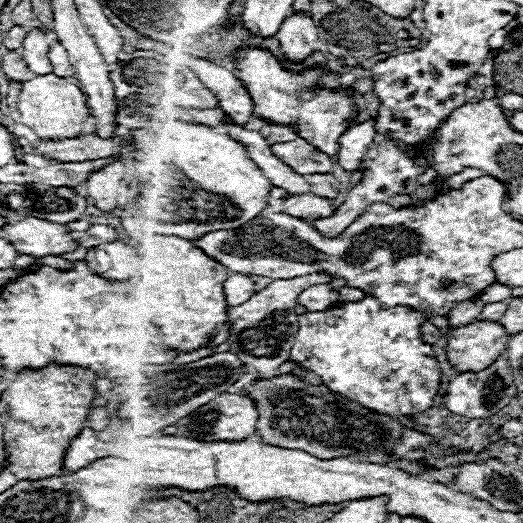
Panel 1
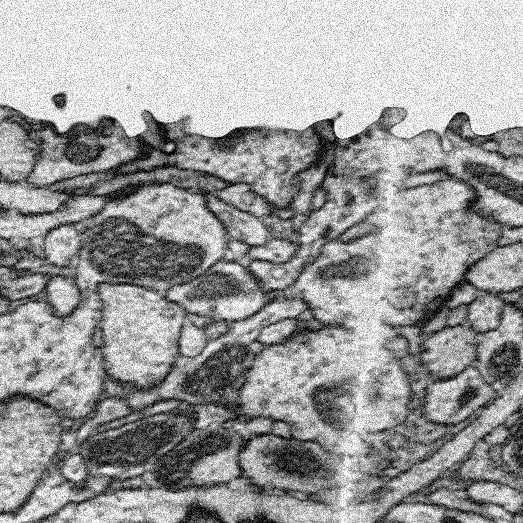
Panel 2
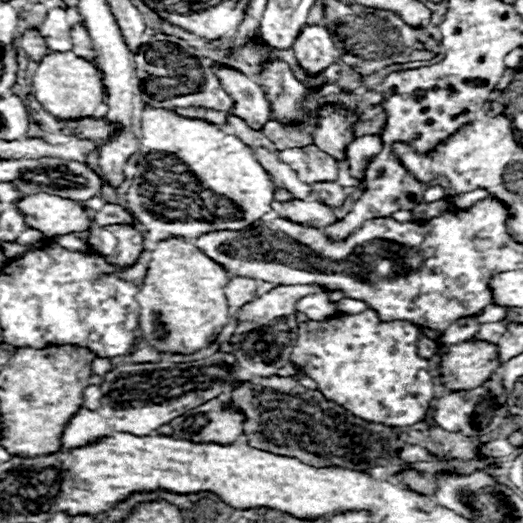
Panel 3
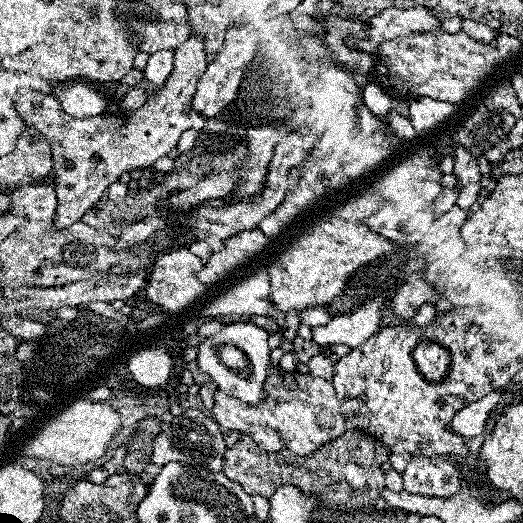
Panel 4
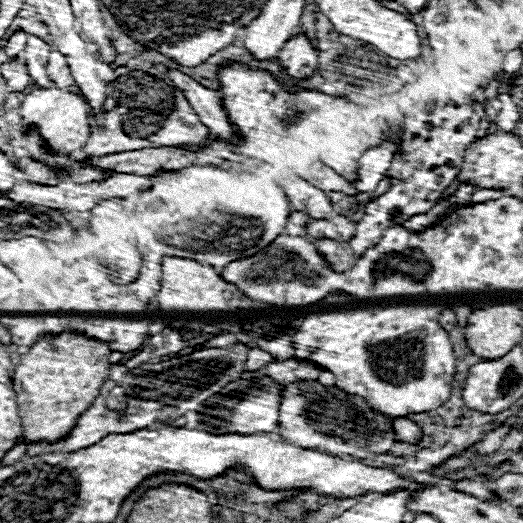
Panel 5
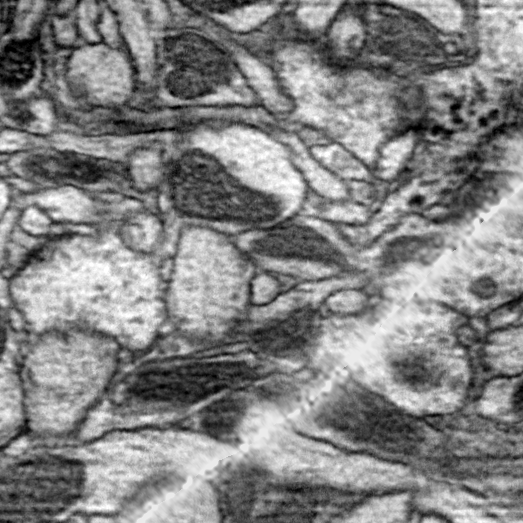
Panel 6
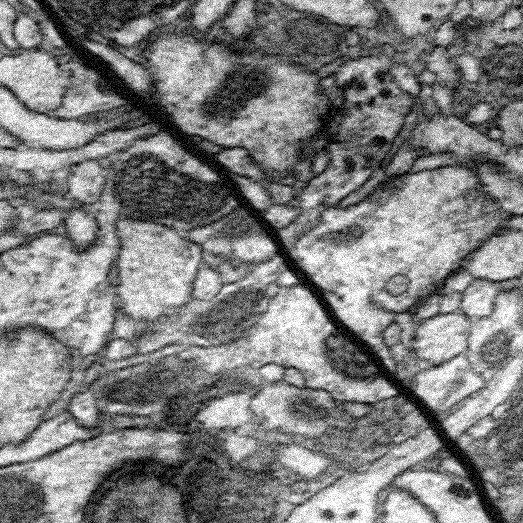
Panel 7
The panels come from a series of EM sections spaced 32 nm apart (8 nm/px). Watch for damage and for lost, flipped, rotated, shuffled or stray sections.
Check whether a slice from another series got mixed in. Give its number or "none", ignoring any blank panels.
4

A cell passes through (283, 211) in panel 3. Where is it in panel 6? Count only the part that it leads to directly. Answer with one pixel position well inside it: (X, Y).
(352, 213)

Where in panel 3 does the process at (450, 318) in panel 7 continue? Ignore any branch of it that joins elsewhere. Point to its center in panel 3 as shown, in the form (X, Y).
(467, 365)

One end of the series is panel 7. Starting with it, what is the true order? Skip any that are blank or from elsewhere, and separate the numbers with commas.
7, 2, 5, 6, 1, 3

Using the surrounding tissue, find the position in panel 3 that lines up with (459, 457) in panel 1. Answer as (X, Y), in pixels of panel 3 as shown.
(449, 473)

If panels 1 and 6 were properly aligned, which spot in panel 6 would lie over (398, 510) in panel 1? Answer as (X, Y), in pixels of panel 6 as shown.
(418, 509)

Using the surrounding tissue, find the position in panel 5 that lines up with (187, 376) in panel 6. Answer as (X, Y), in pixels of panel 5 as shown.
(180, 374)

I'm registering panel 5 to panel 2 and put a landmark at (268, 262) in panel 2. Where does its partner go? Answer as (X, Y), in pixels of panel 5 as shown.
(330, 241)

